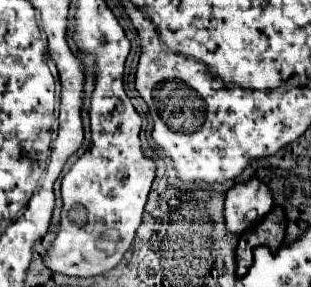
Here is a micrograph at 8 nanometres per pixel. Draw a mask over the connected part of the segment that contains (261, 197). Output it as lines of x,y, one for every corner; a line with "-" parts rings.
250,179
228,189
224,203
226,229
232,233
242,233
248,227
246,213
252,209
258,213
258,219
268,215
272,209
272,191
268,191
268,185
262,185
258,179

